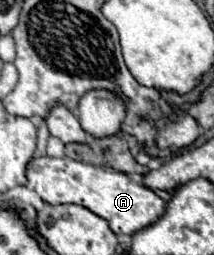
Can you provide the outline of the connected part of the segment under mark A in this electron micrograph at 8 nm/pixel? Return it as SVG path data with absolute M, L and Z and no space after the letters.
M36 157L30 161L26 177L28 177L26 187L36 191L38 197L44 199L46 203L84 205L98 217L106 219L116 235L132 235L134 231L140 231L142 227L146 227L146 223L154 223L166 207L166 201L156 197L148 187L134 183L128 175L108 171L104 167L96 167L90 163L74 161L70 157L62 159Z

